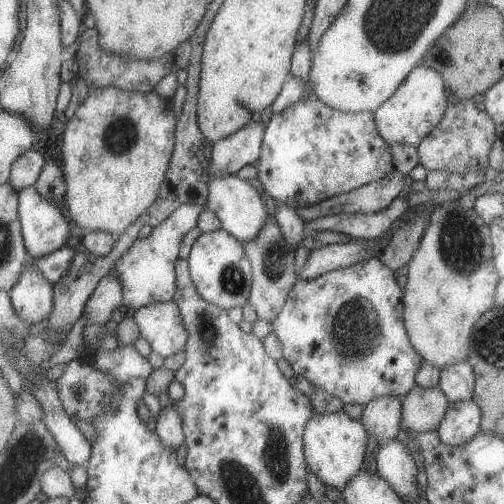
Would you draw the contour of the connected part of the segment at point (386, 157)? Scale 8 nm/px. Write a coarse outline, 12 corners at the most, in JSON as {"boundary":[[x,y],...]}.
{"boundary":[[312,94],[265,127],[255,183],[297,209],[376,182],[370,111]]}

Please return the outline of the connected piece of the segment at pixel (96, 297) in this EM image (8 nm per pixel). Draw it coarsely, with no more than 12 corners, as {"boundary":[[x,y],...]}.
{"boundary":[[112,271],[84,305],[87,325],[105,325],[123,309],[122,285]]}

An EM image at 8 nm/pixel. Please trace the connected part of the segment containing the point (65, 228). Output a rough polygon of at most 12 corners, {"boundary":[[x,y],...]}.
{"boundary":[[34,185],[19,191],[21,231],[30,258],[67,245],[62,207]]}

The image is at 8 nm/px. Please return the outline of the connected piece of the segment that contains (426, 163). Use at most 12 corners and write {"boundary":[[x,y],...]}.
{"boundary":[[451,98],[417,146],[428,171],[484,173],[494,119]]}

